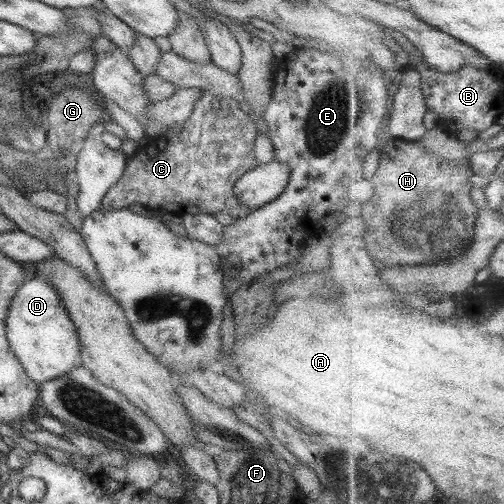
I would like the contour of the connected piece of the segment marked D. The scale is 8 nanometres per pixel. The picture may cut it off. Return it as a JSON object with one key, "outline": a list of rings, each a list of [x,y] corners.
{"outline":[[[34,278],[20,286],[10,300],[4,323],[6,337],[16,359],[22,363],[26,374],[39,385],[81,366],[78,331],[60,299],[60,293],[45,278]]]}

